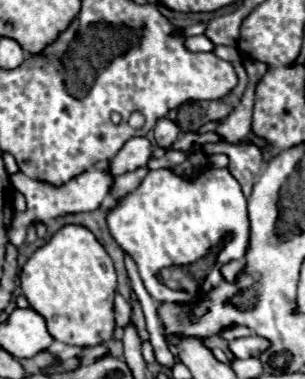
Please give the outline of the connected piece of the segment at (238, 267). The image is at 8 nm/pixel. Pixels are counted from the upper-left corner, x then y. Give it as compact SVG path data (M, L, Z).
M232 260L232 262L228 262L228 264L222 268L222 274L224 274L224 278L226 278L230 284L236 282L242 272L244 272L244 260Z

